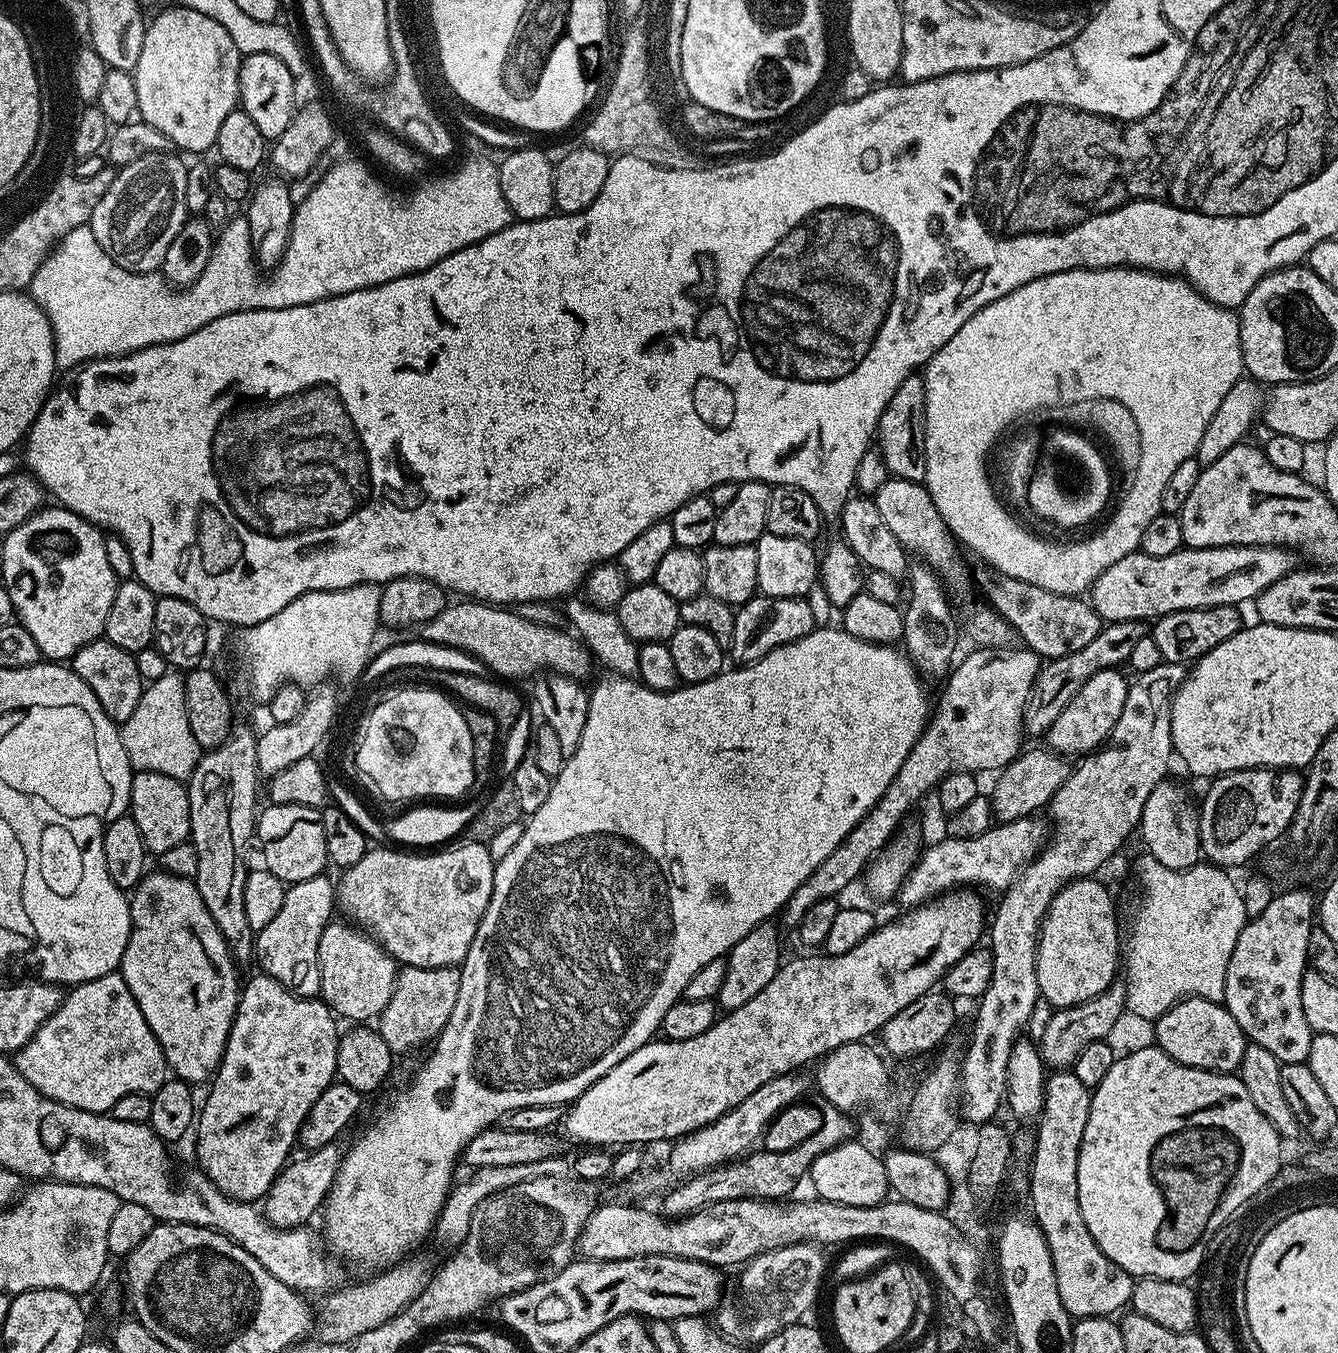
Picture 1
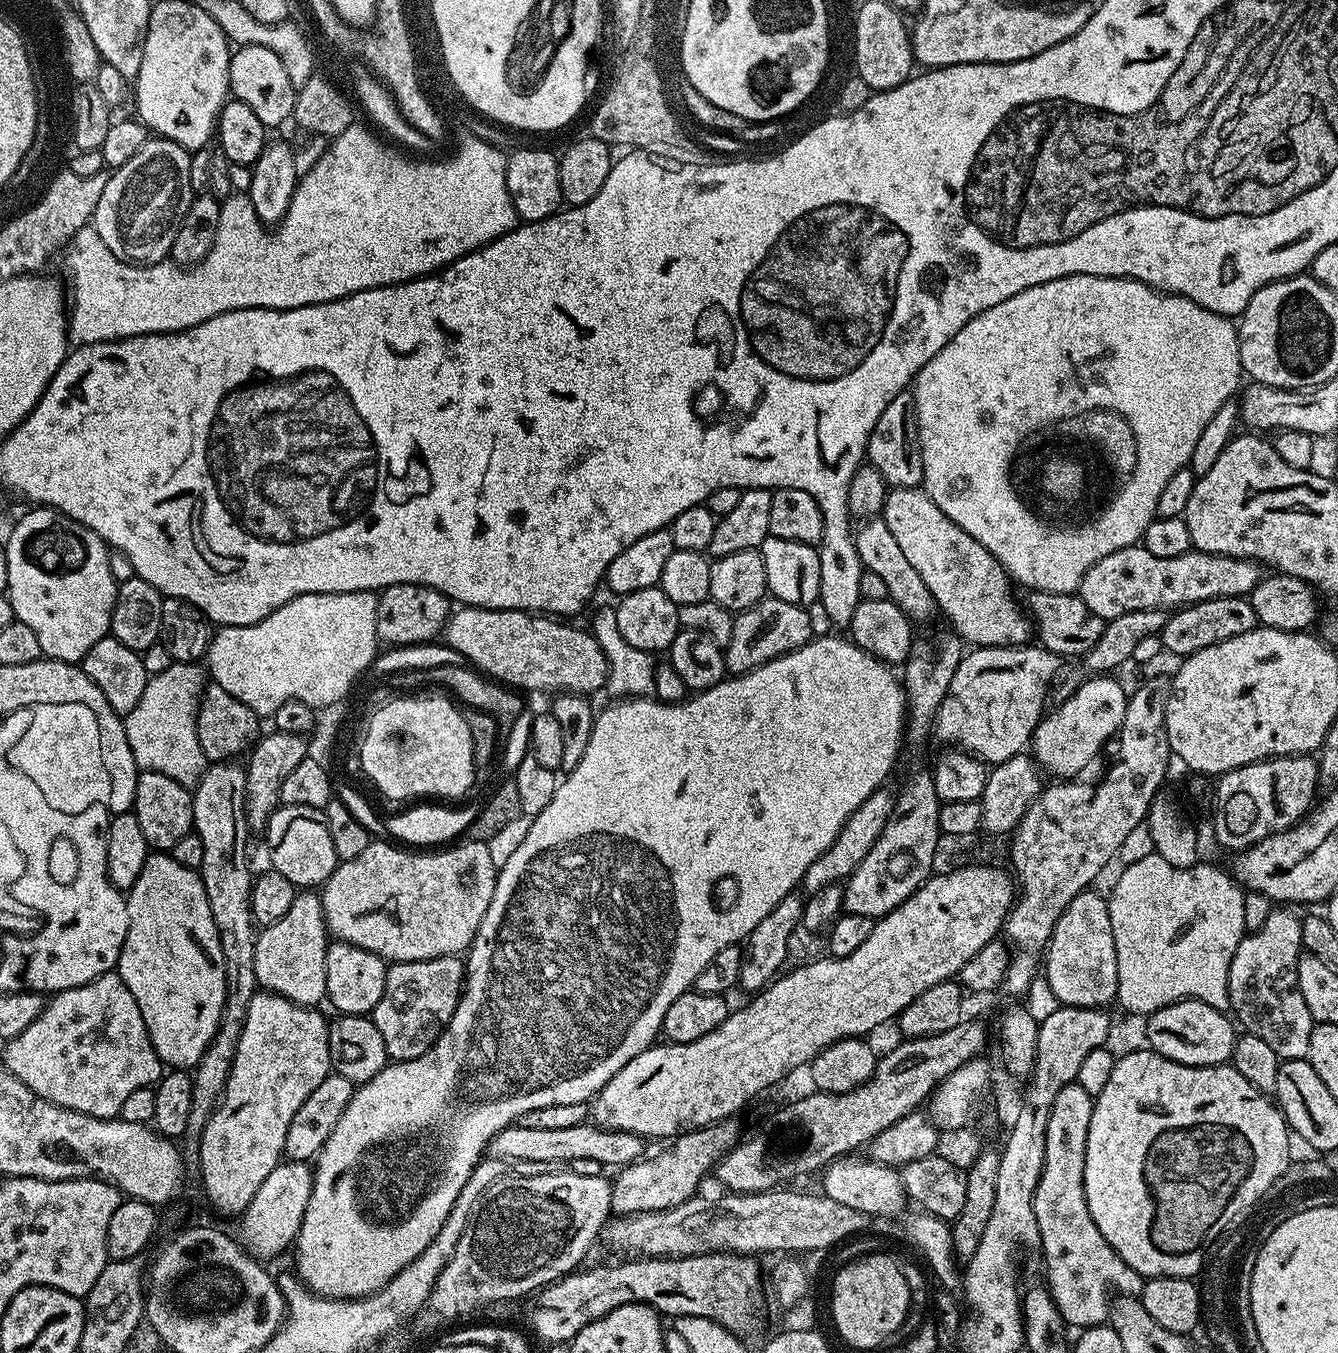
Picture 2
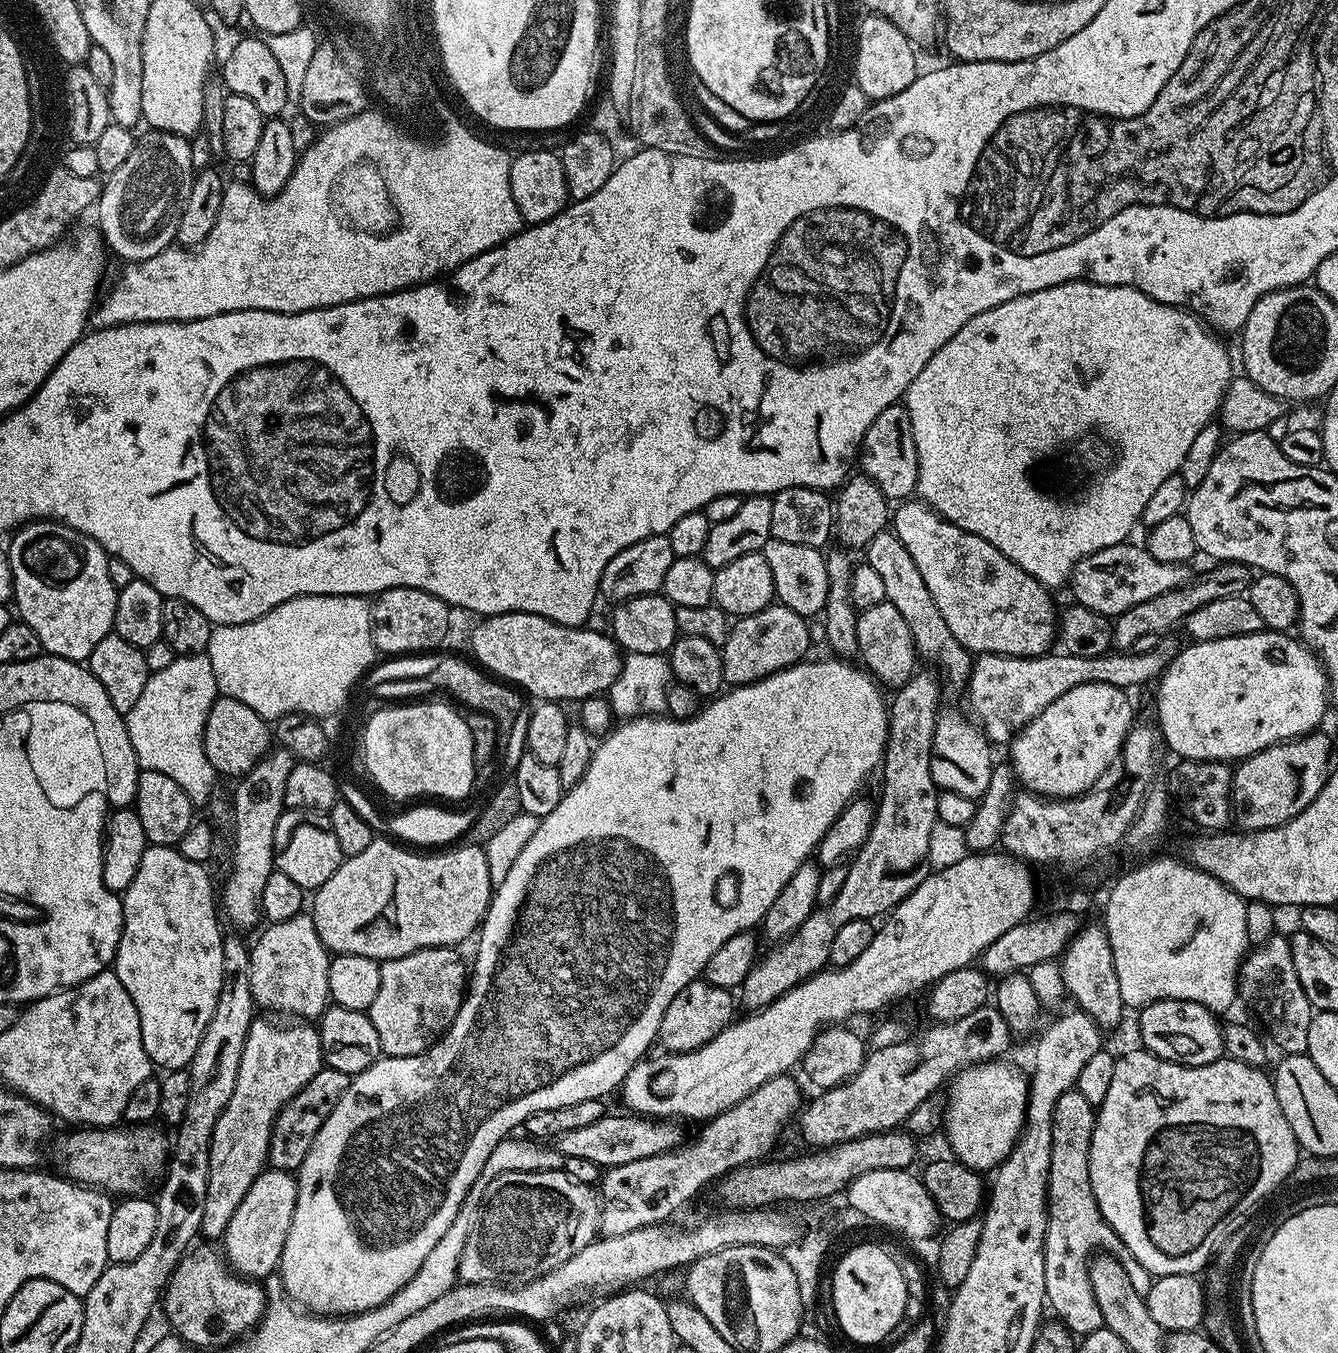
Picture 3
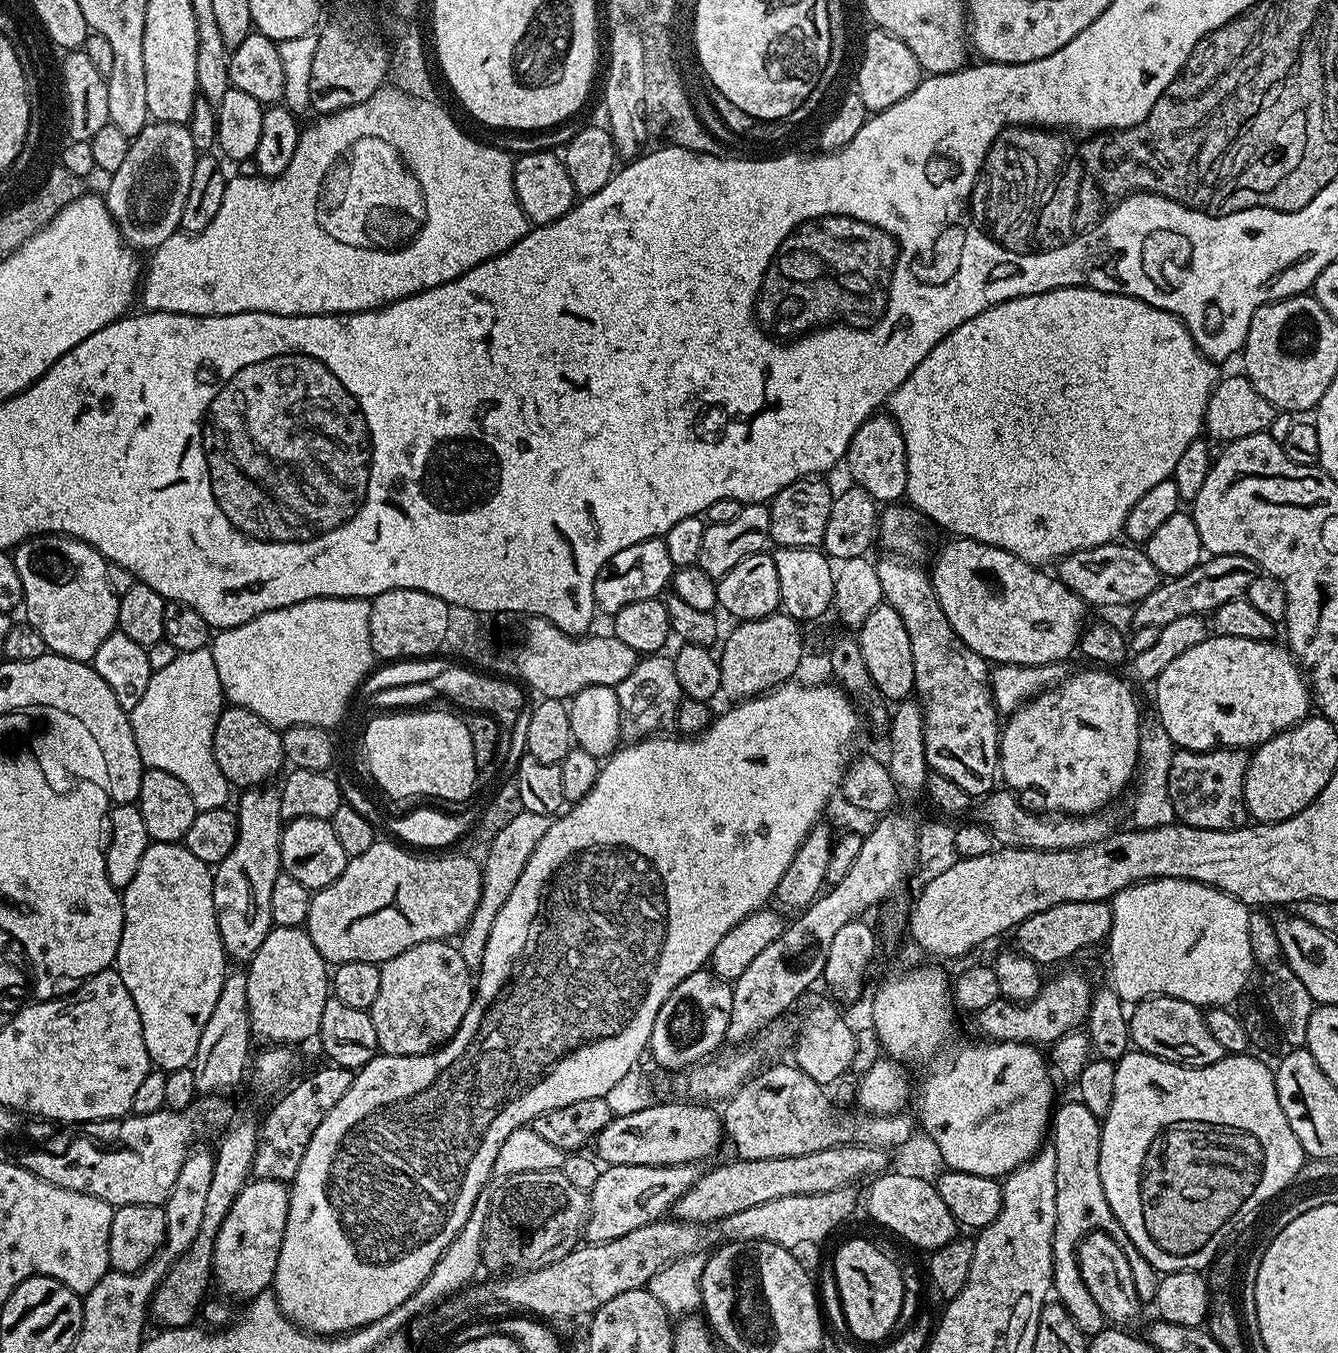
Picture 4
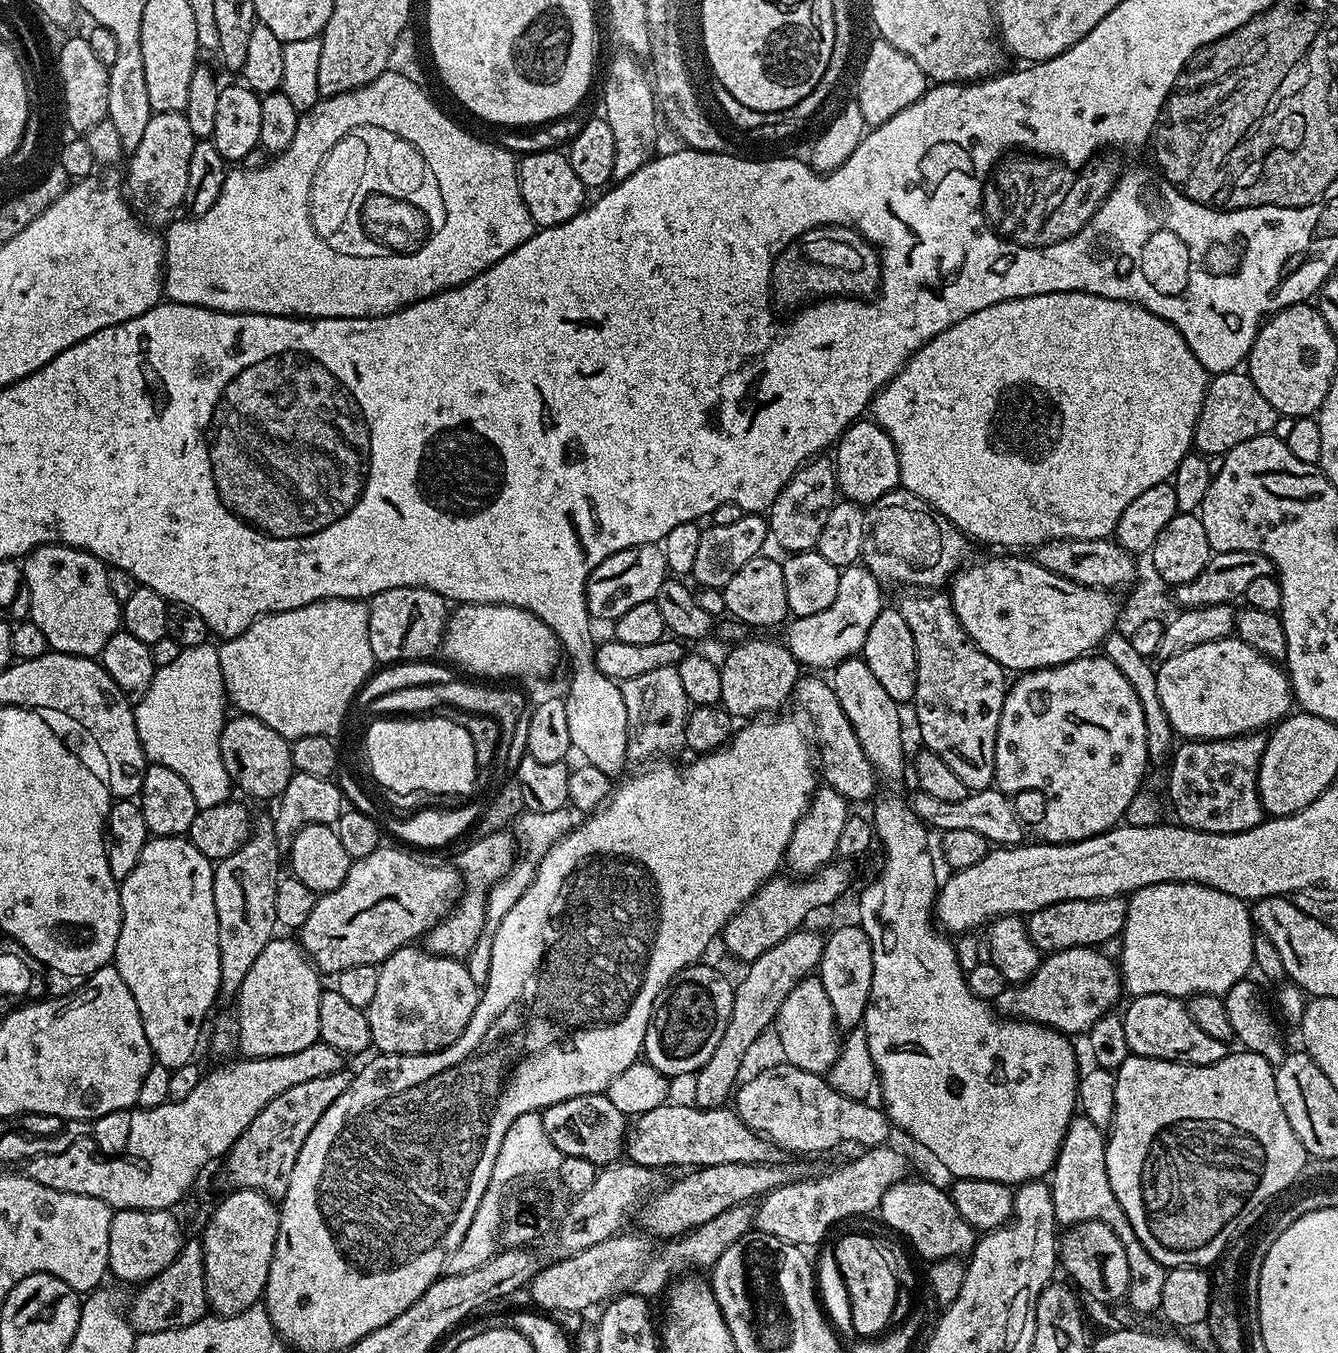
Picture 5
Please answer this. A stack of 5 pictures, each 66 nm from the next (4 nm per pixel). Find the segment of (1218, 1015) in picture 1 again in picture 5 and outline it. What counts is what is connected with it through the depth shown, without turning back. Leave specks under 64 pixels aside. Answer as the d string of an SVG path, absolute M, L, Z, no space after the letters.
M1156 993L1132 996L1128 1001L1128 1009L1122 1012L1122 1019L1131 1055L1198 1066L1213 1064L1225 1056L1225 1041L1210 1038L1210 1034L1206 1034L1206 1030L1202 1030L1202 1026L1198 1026L1198 1022L1190 1018L1188 1005L1183 999Z

